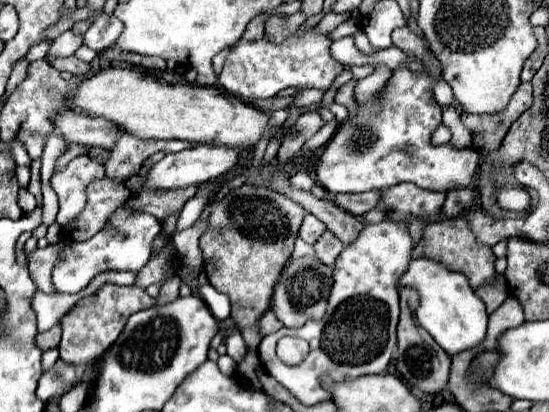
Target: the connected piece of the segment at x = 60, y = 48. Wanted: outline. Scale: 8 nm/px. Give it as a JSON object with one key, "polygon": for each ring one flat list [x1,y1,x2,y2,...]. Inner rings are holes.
{"polygon":[[73,27,67,29,65,33,61,33,57,39,53,39,53,45,49,49,51,57,69,57,73,55,79,47,83,45,83,35,75,33]]}

